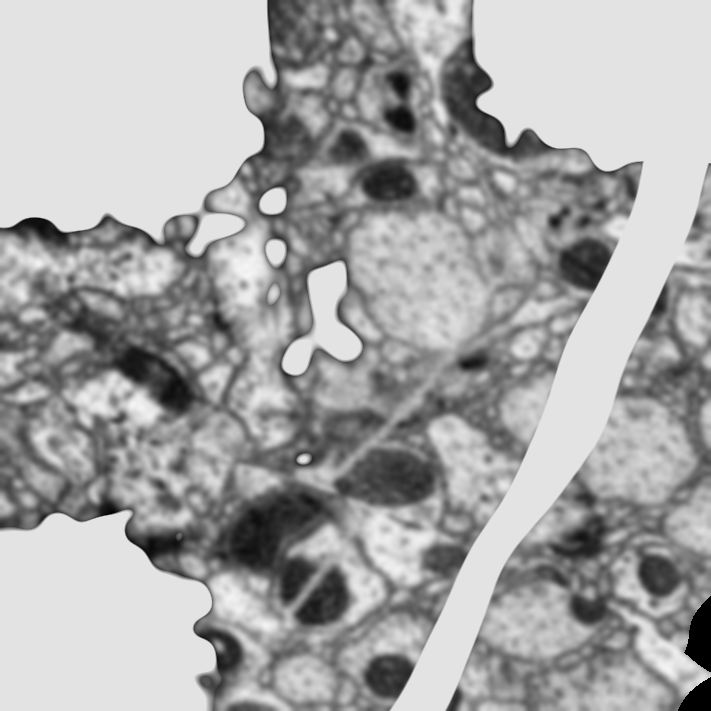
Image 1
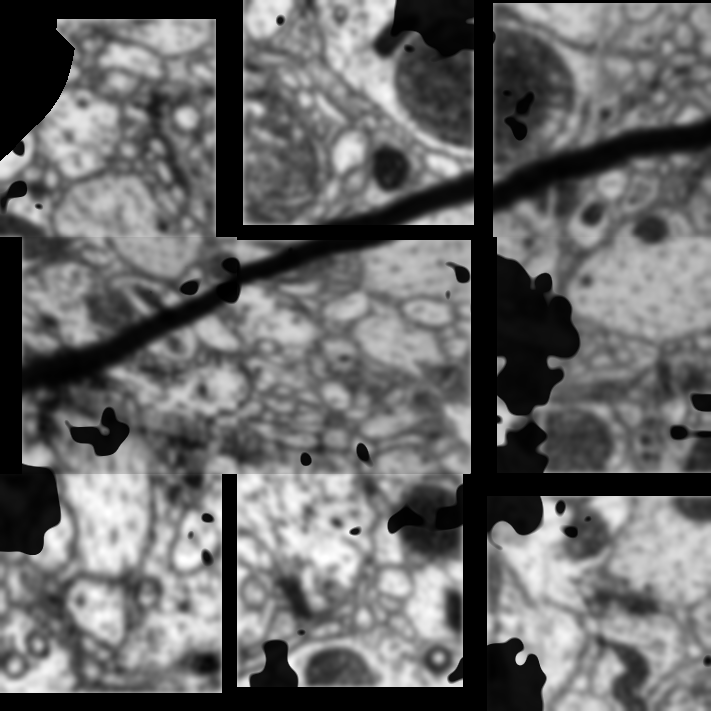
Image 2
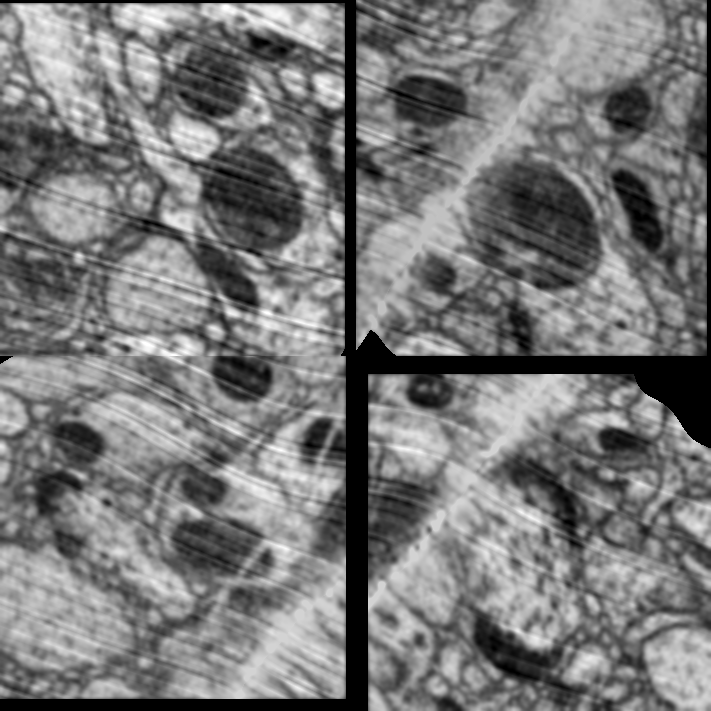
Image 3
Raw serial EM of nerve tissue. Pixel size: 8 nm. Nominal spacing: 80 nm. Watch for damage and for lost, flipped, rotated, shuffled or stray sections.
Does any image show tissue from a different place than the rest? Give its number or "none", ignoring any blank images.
none

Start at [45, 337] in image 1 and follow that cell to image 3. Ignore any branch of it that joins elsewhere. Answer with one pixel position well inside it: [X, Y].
[640, 631]

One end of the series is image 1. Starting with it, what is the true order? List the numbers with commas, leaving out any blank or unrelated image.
1, 3, 2

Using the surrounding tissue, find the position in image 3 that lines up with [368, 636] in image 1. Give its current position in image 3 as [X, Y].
[264, 415]

